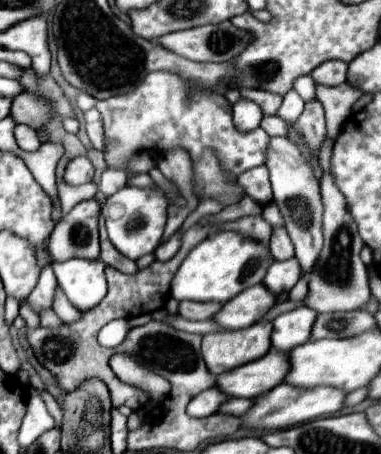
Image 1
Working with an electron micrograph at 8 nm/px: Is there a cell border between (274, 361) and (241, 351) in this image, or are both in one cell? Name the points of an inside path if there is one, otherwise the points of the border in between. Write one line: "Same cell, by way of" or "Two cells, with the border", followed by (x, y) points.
Two cells, with the border (216, 377), (223, 372), (228, 372), (230, 369), (263, 359), (263, 356), (272, 349)

